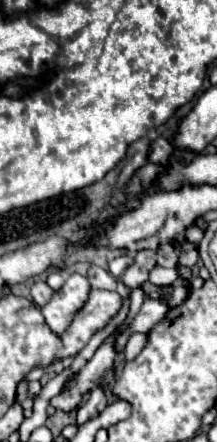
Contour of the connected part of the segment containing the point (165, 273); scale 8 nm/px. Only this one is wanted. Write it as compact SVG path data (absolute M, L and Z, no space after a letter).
M156 265L150 273L149 281L156 282L157 287L164 287L172 284L179 278L176 268L163 268Z

